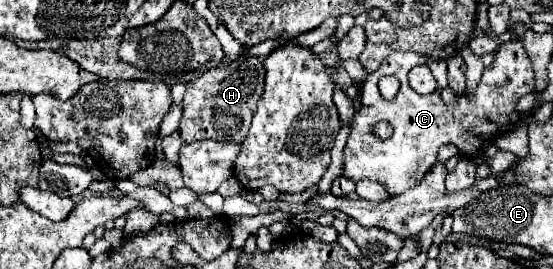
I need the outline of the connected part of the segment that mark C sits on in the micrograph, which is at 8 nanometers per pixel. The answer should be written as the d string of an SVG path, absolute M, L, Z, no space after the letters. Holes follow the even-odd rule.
M520 41L502 43L494 55L492 67L484 69L482 81L476 87L476 97L472 101L460 97L454 107L444 107L438 90L430 95L420 95L410 89L410 69L426 61L428 59L420 53L398 51L388 55L384 65L368 75L362 85L362 109L354 115L352 133L344 147L344 167L340 177L352 179L356 183L362 179L372 179L386 185L392 195L400 195L418 185L424 173L432 169L438 149L444 143L452 141L460 149L460 153L474 155L488 141L496 141L502 133L518 127L522 115L516 111L516 101L534 89L532 63L528 61L528 55L524 53ZM384 75L392 75L400 81L400 91L392 101L384 99L378 91L378 79ZM380 121L390 123L394 129L394 135L386 141L374 135L374 123Z

